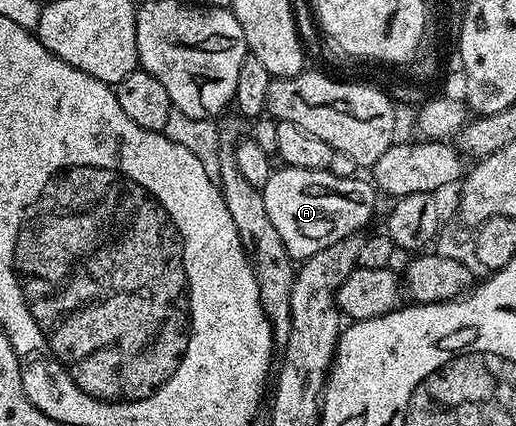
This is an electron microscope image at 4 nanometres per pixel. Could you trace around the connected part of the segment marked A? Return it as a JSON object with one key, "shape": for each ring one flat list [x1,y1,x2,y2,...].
{"shape":[[281,166,273,170,262,189,266,214,274,229,278,229,278,237,282,237,282,245,286,245,293,260,306,260,336,241,363,232,363,227,372,219,377,188,367,178,343,179,332,173,328,169,311,171]]}

